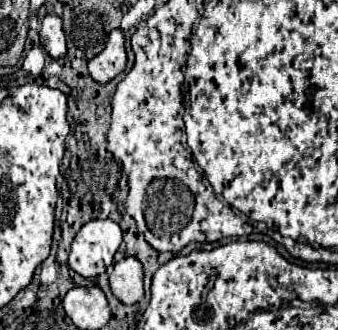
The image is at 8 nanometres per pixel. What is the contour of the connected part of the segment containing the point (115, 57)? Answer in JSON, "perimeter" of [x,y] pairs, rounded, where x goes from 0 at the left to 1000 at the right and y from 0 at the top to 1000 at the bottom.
{"perimeter":[[[334,88],[322,100],[322,124],[311,148],[263,185],[263,227],[287,252],[311,258],[334,233],[346,233],[370,209],[370,197],[376,197],[376,167],[370,167],[364,100],[352,88]]]}

